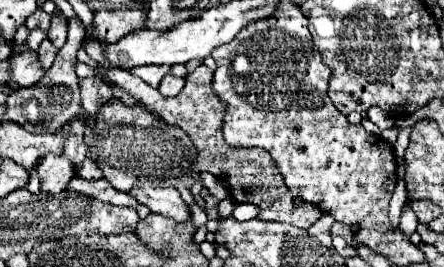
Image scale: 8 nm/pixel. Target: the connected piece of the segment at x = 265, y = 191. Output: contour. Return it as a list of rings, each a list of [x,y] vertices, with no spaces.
[[[77,62],[75,72],[79,78],[83,76],[107,76],[117,88],[121,88],[123,92],[131,94],[133,98],[141,100],[145,106],[149,106],[151,110],[155,110],[165,122],[173,124],[173,126],[183,126],[185,132],[189,132],[189,138],[193,138],[193,144],[199,150],[199,158],[197,164],[193,164],[195,172],[211,172],[223,180],[227,180],[227,188],[231,192],[231,196],[235,198],[233,202],[253,202],[261,208],[259,218],[261,220],[277,220],[277,222],[289,222],[297,228],[309,228],[313,222],[319,220],[321,210],[317,210],[317,206],[313,204],[303,204],[301,208],[293,206],[293,196],[289,194],[289,188],[285,186],[281,174],[277,174],[277,166],[273,166],[273,160],[269,158],[267,150],[261,148],[231,148],[225,144],[225,140],[221,138],[221,122],[223,122],[223,112],[225,112],[225,104],[215,98],[213,90],[211,90],[211,78],[213,78],[213,70],[199,66],[195,72],[191,72],[187,76],[187,84],[185,88],[173,96],[173,98],[163,98],[159,94],[157,88],[151,88],[149,84],[141,82],[139,78],[133,78],[133,74],[129,74],[127,70],[115,70],[115,68],[91,68],[83,62]]]

